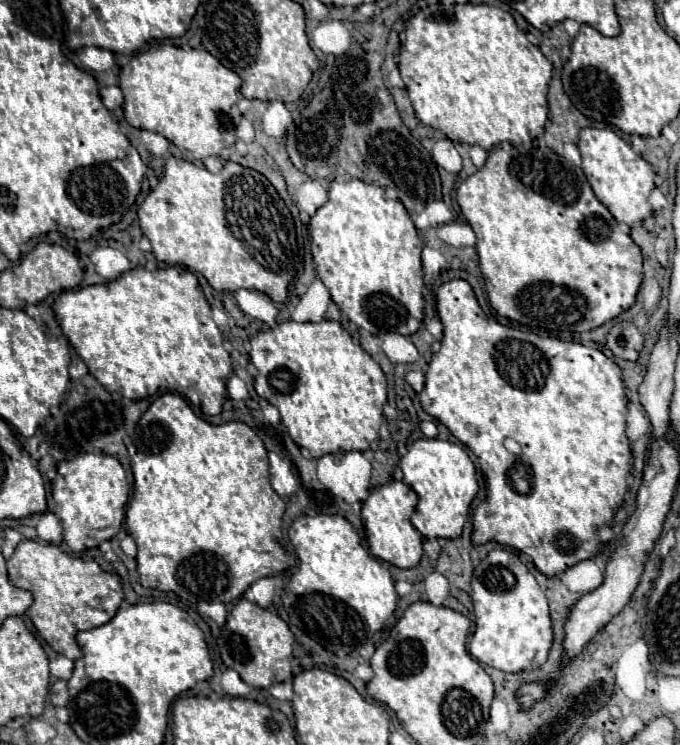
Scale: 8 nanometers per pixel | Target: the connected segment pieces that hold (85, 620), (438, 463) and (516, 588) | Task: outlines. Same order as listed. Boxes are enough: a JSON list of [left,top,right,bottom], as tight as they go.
[[6,539,124,661],[400,439,478,539],[470,549,552,673]]

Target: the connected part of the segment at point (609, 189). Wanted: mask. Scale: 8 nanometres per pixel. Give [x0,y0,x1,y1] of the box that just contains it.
[578,129,654,227]

